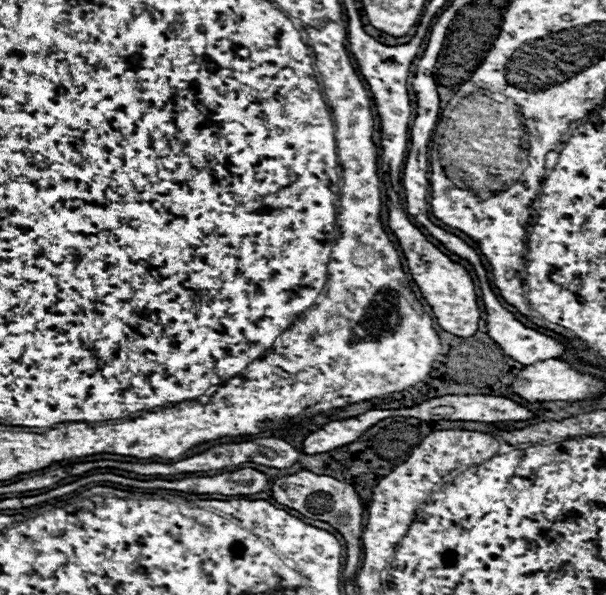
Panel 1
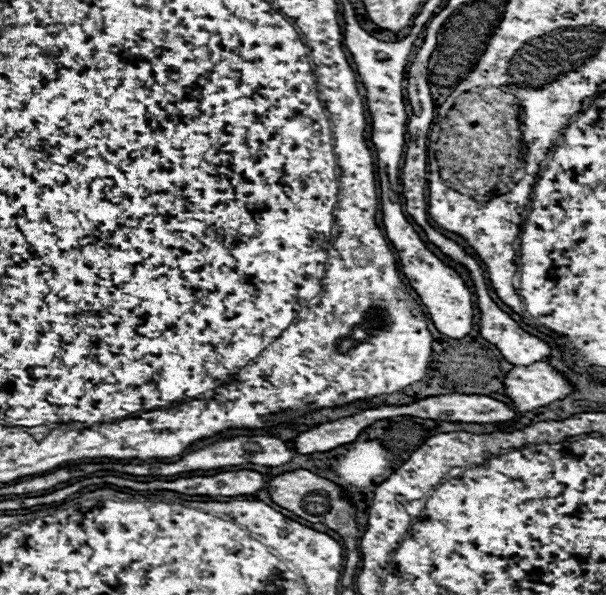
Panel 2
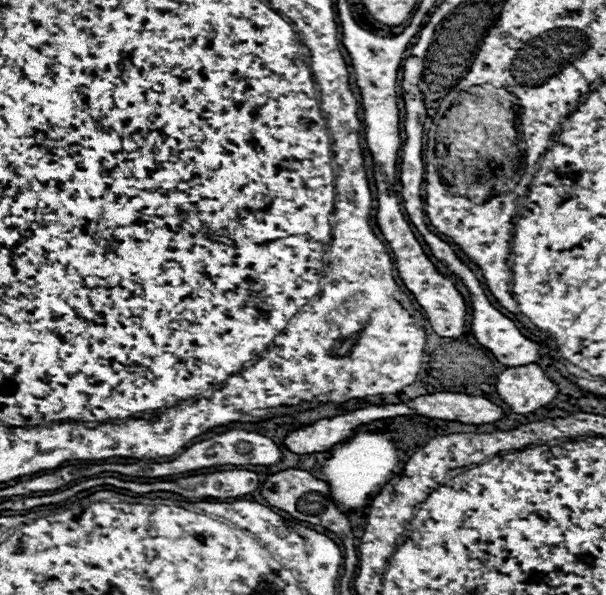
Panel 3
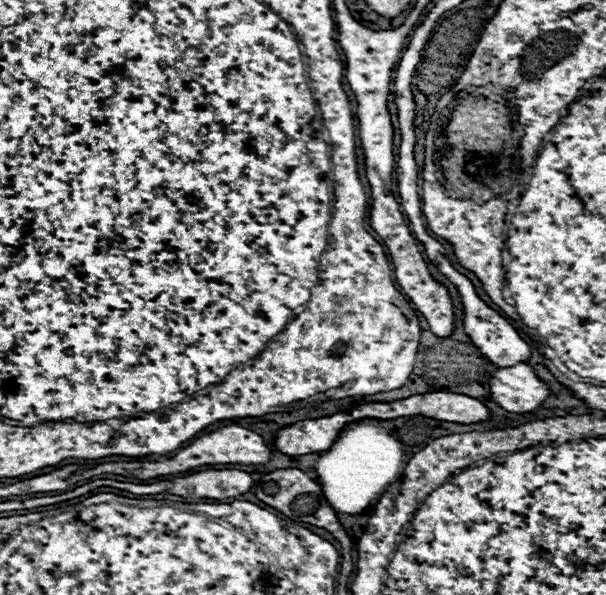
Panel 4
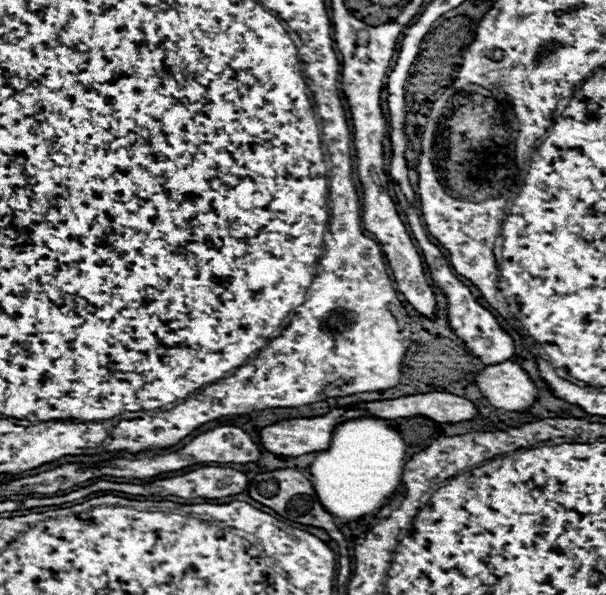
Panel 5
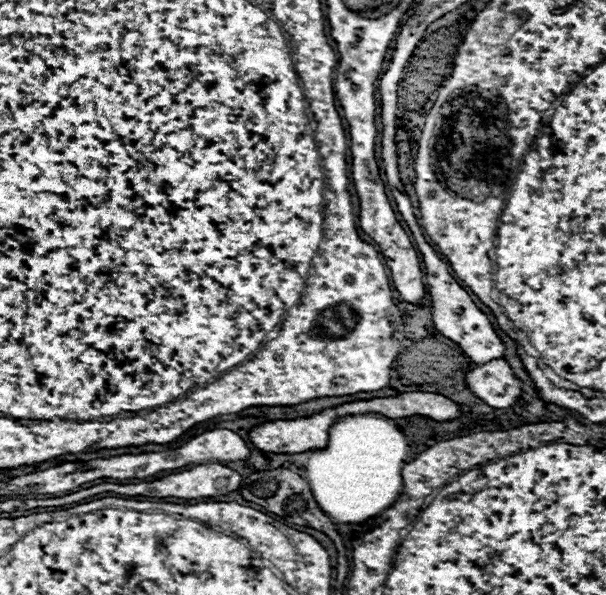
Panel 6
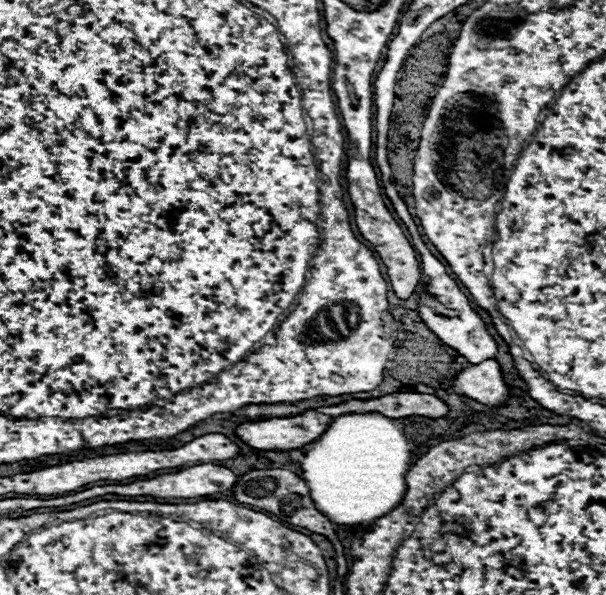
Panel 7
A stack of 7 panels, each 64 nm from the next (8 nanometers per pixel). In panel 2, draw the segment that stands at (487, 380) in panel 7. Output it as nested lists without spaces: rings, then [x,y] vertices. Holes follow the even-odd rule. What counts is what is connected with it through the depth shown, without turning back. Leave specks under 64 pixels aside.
[[[540,360],[530,366],[516,366],[504,380],[504,392],[514,400],[518,412],[530,412],[574,392],[570,380],[550,362]]]

